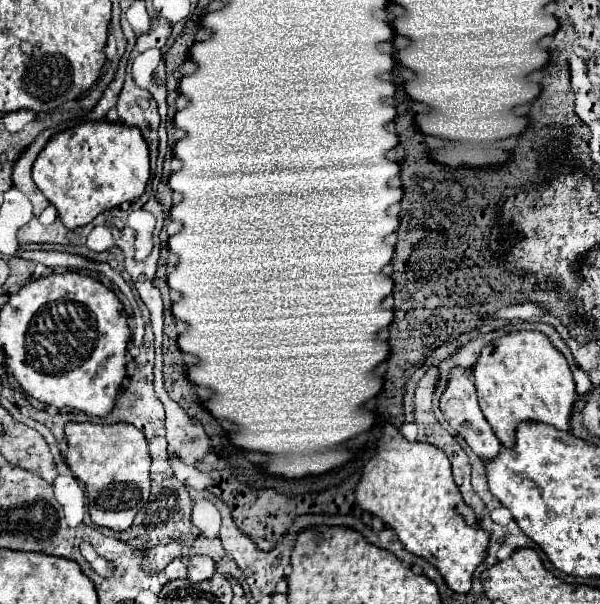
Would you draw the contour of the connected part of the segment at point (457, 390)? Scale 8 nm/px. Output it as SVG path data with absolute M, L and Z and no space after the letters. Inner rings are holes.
M456 368L452 372L452 378L450 378L450 384L440 400L440 408L442 408L442 414L446 418L446 422L466 440L466 444L474 450L474 454L484 460L484 462L490 462L492 458L498 456L500 452L500 442L496 438L496 434L492 432L490 424L484 420L482 416L482 410L478 406L478 400L476 400L476 388L474 388L474 382L470 380L470 374L466 370L460 370Z

